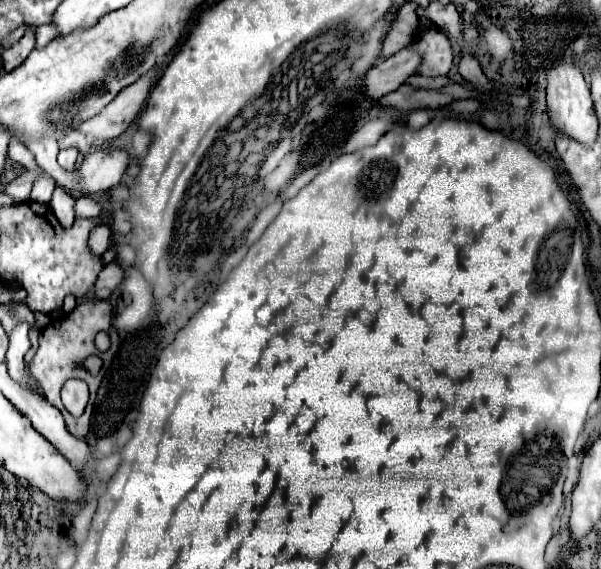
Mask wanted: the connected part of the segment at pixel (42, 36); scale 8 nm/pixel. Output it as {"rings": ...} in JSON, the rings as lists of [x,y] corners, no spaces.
{"rings":[[[53,23],[42,25],[36,28],[36,47],[43,48],[49,41],[58,35],[58,29]]]}

